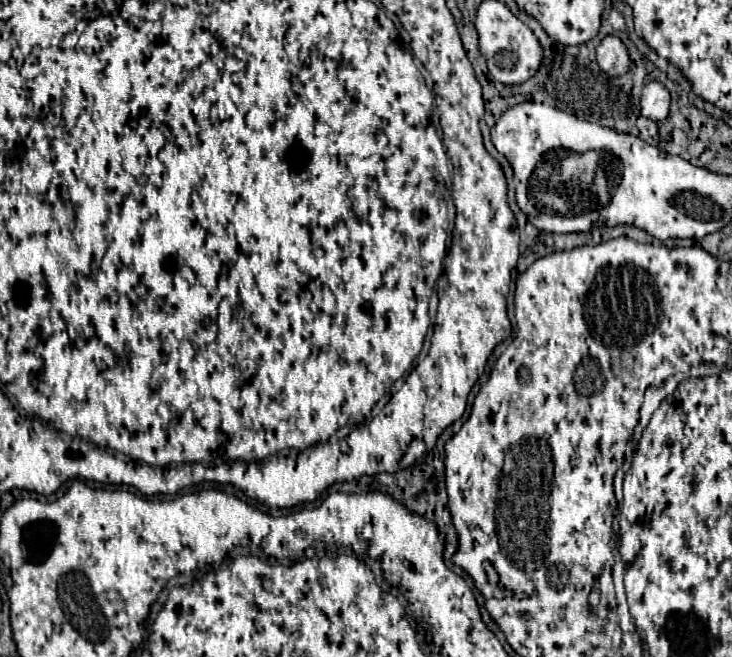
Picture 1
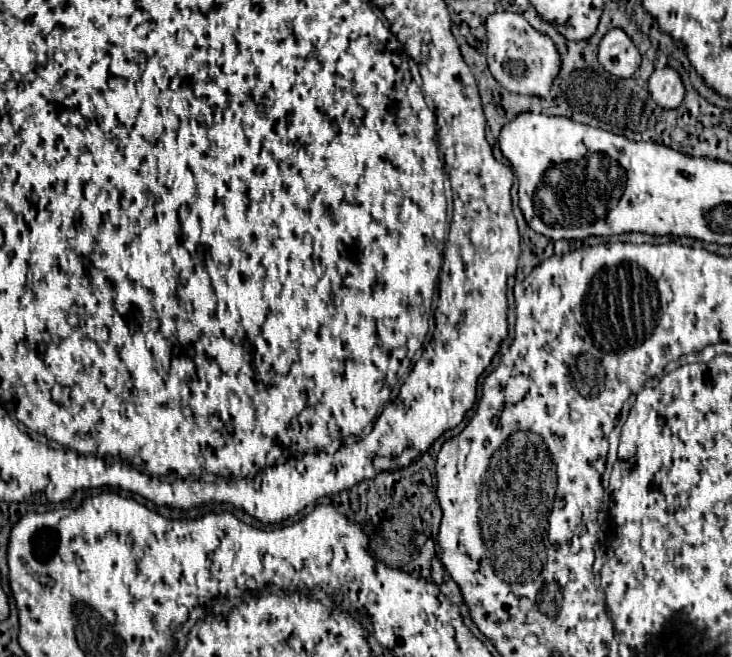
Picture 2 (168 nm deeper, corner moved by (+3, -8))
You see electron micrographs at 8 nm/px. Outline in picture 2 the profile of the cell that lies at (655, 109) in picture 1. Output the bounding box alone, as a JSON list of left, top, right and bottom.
[648,69,684,109]

